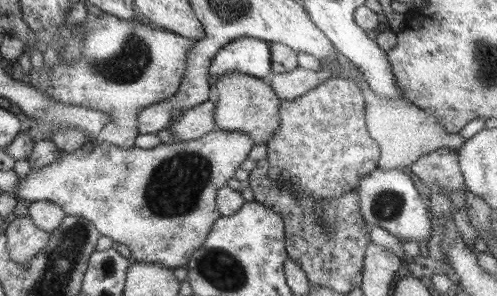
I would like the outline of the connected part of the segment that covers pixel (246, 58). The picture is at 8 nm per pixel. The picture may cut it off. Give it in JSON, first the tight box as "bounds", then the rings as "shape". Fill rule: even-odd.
{"bounds":[209,37,272,86],"shape":[[[241,37],[225,44],[209,64],[209,85],[214,86],[221,75],[241,71],[262,79],[272,71],[271,51],[266,40]]]}

